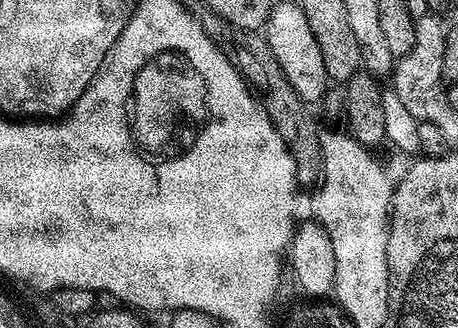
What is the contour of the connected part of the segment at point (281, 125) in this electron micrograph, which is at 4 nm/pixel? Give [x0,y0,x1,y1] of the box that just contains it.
[215,24,323,185]

